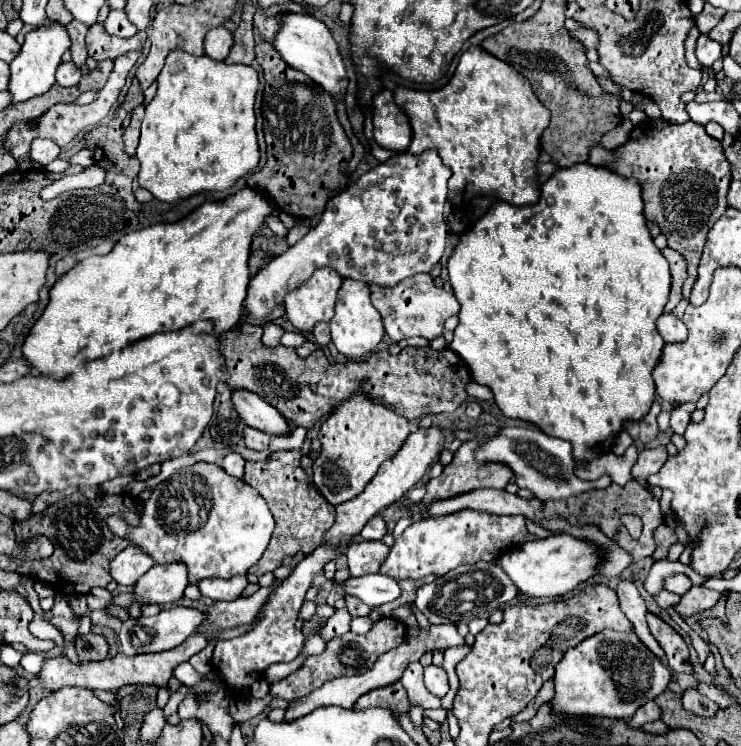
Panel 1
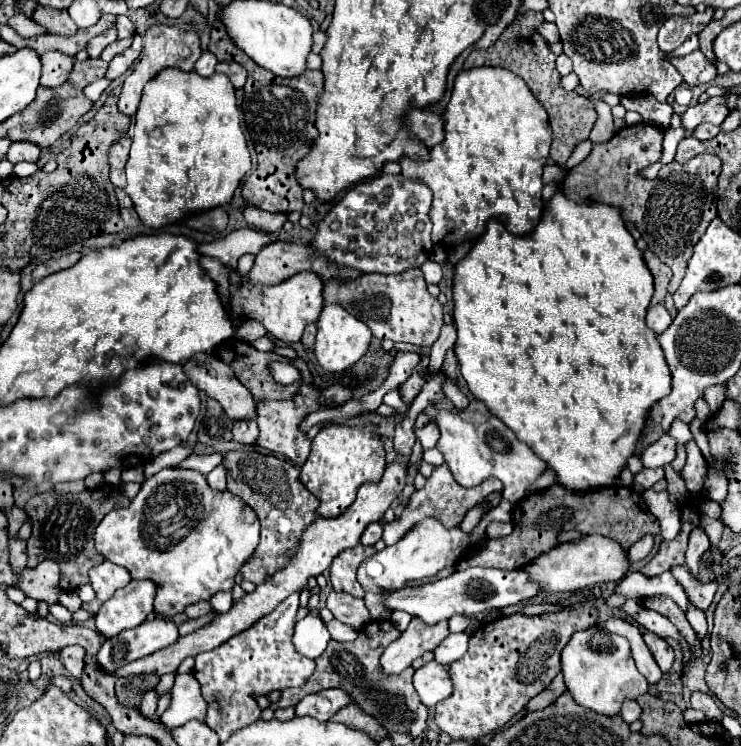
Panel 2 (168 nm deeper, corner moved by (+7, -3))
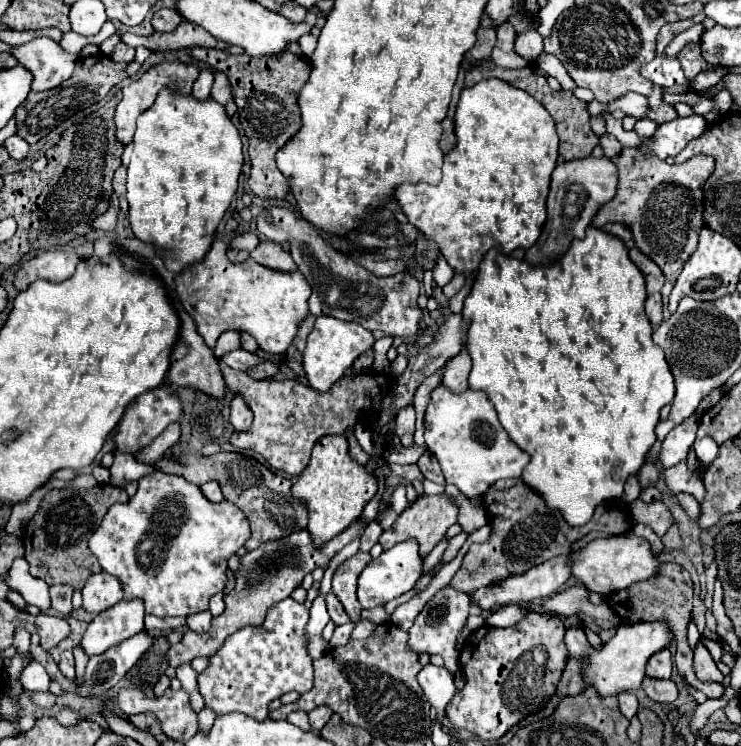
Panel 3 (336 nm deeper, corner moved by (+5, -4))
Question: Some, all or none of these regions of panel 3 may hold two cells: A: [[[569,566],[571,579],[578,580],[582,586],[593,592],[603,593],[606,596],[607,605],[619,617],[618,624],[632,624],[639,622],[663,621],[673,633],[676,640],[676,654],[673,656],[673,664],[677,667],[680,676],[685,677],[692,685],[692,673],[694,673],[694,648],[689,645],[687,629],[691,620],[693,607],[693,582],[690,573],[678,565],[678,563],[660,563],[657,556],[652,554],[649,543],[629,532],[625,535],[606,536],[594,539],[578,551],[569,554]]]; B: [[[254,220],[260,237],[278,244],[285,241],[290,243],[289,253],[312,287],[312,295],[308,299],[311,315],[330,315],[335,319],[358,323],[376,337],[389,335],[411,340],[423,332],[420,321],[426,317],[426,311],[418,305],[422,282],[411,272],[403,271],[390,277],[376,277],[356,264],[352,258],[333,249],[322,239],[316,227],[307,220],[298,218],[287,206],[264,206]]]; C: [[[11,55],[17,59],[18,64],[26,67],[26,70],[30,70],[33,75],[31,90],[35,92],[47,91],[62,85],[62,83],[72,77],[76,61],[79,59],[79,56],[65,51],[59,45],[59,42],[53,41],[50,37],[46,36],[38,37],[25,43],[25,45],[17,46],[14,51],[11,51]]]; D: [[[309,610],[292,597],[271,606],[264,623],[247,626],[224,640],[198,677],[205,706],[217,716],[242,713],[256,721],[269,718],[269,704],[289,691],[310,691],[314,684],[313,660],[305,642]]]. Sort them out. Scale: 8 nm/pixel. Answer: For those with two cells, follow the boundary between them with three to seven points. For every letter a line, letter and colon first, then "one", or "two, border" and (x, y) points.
A: two, border (660, 563), (655, 572), (648, 578), (634, 581), (626, 588), (614, 591), (606, 596)
B: one
C: one
D: one

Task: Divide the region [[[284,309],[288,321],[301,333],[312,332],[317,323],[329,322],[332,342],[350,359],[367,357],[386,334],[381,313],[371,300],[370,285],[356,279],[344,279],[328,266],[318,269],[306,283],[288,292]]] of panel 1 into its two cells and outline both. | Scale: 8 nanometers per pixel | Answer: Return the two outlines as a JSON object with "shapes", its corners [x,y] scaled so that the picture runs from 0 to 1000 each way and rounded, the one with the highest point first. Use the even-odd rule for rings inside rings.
{"shapes":[[[[435,358],[397,390],[389,391],[383,414],[399,444],[421,445],[432,432],[445,432],[463,370],[448,358]]],[[[464,374],[456,390],[451,413],[451,425],[444,432],[447,456],[453,468],[472,481],[487,481],[505,472],[521,448],[514,420],[501,402],[501,387],[497,379],[480,374]]]]}

